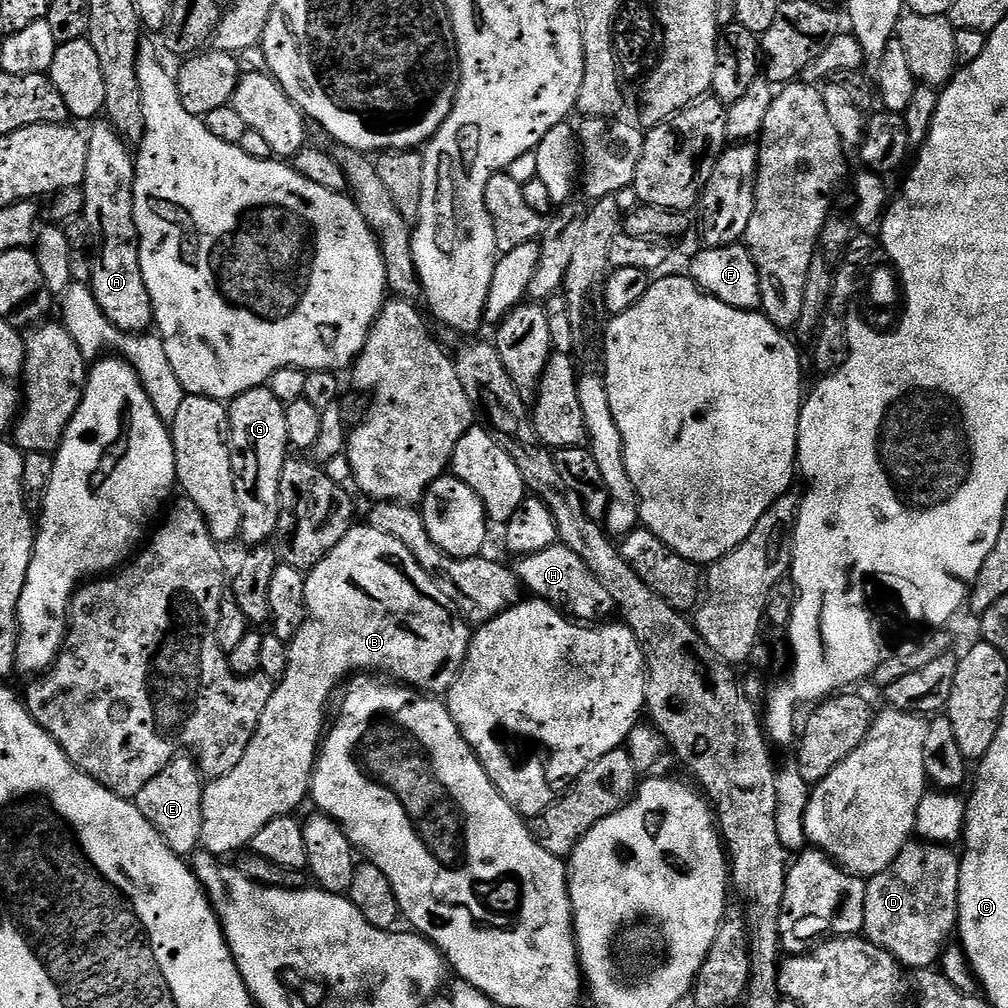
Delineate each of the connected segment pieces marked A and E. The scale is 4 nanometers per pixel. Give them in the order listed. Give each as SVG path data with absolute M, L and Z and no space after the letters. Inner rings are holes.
M97 119L91 128L92 132L87 133L86 178L82 185L85 198L82 218L87 224L98 226L98 247L92 257L90 287L102 314L106 314L106 318L114 327L129 334L144 334L153 327L154 317L150 284L149 281L142 278L140 269L140 242L136 238L136 223L134 222L134 198L132 197L134 178L136 177L134 156L131 151L128 153L129 145L124 137L116 133L115 128L108 123L107 119Z
M191 755L175 756L163 770L134 798L136 809L158 830L158 834L179 856L188 858L201 847L202 834L202 798L204 797L205 781L200 775L200 769Z

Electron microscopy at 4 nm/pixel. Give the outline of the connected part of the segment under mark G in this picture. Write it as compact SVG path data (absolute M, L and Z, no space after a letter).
M266 386L263 388L255 388L254 390L246 390L240 396L235 396L227 405L228 410L228 445L230 446L230 466L234 470L234 494L238 498L238 510L241 514L239 539L245 540L248 546L264 546L269 543L268 540L272 535L277 535L278 529L281 527L278 522L278 482L282 482L282 470L284 464L290 458L290 445L286 438L286 405L278 398L274 398L274 394Z

